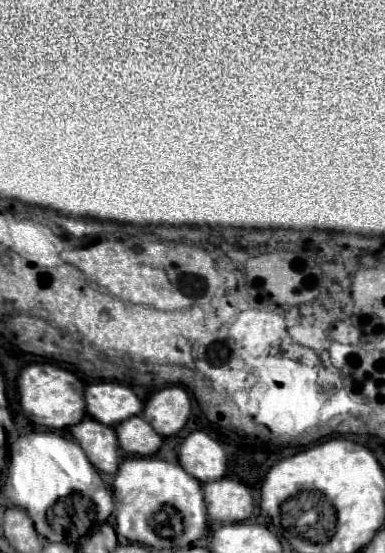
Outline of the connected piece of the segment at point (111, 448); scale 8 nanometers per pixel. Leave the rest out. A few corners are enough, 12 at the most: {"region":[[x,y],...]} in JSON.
{"region":[[85,417],[71,435],[101,473],[117,473],[111,427]]}

